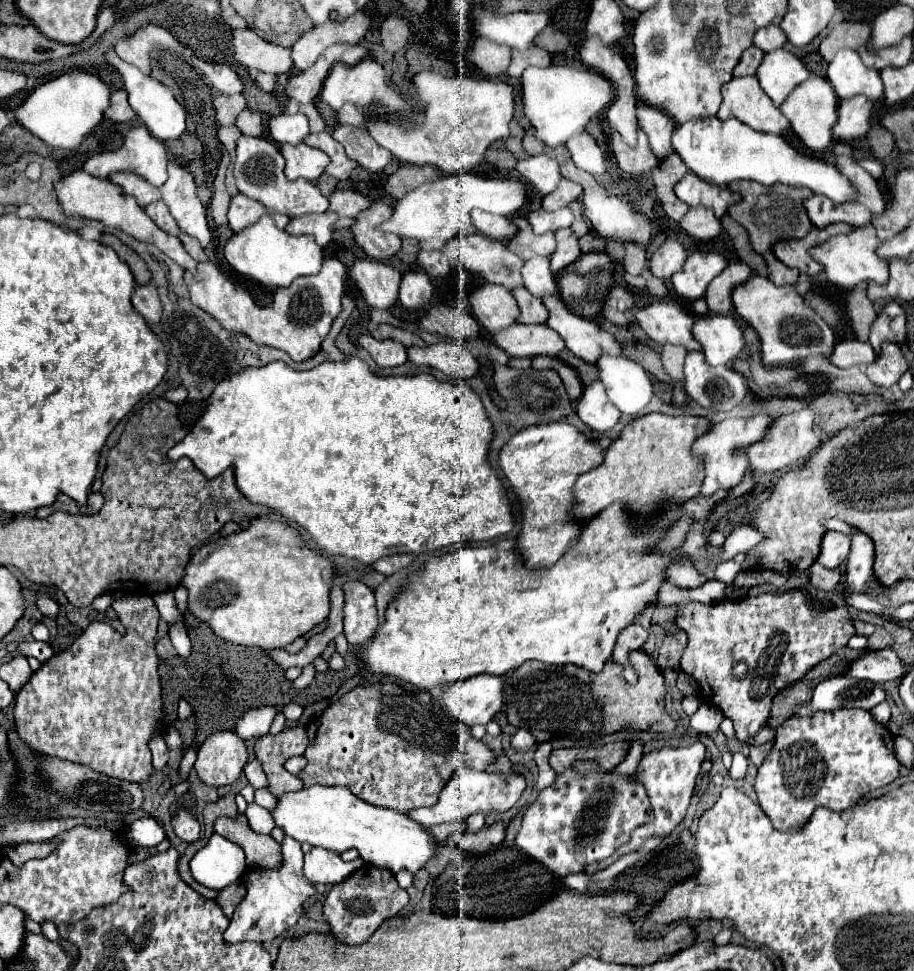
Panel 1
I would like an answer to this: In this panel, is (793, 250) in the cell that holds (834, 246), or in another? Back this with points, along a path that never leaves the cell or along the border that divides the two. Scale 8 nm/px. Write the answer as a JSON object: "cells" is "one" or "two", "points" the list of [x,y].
{"cells":"two","points":[[823,275],[823,266],[811,257],[810,250],[815,245],[824,243],[829,237],[853,232],[854,228]]}

